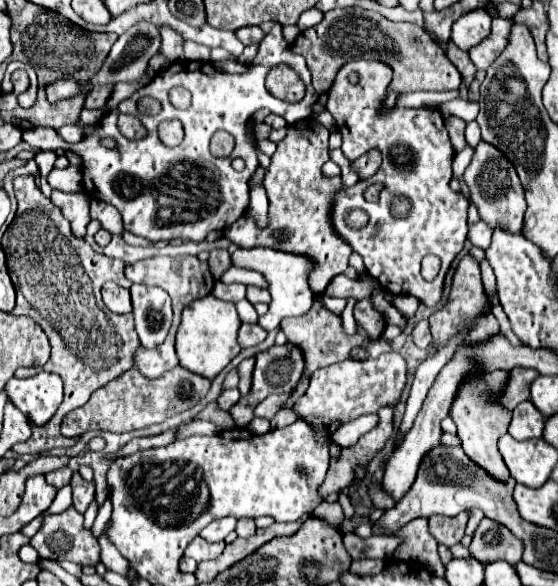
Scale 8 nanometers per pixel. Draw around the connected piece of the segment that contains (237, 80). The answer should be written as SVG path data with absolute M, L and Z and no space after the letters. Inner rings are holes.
M274 24L266 38L260 42L260 50L256 56L258 64L250 64L248 72L228 74L216 70L210 62L174 62L162 72L154 76L150 84L140 88L136 94L118 104L116 110L110 110L102 116L96 130L82 138L76 144L68 144L58 136L58 130L52 128L32 128L26 130L22 140L38 150L54 150L64 148L66 152L74 152L82 156L82 186L92 196L106 204L112 204L124 220L124 228L136 236L142 236L150 242L168 242L174 238L202 242L212 230L222 230L226 224L234 224L248 208L248 180L258 168L258 158L254 144L248 136L248 122L254 112L260 108L268 108L272 114L286 114L286 122L298 122L302 118L312 116L312 106L318 102L318 92L314 92L310 82L310 70L306 60L300 54L290 50L282 34L282 26ZM290 64L306 84L306 96L300 104L288 104L284 100L274 98L266 86L266 74L272 66ZM174 86L182 86L190 90L192 100L186 110L176 110L168 100L168 92ZM150 96L162 104L162 110L156 116L146 116L138 110L138 100ZM128 112L142 120L148 130L148 136L142 140L128 140L120 134L116 120L118 114ZM176 118L184 126L184 142L176 148L168 148L156 136L156 124L162 120ZM216 130L226 130L234 136L236 148L228 158L214 158L210 154L210 138ZM102 138L114 138L118 142L116 150L108 150L100 144ZM234 158L242 158L246 168L242 172L234 172L230 162Z

